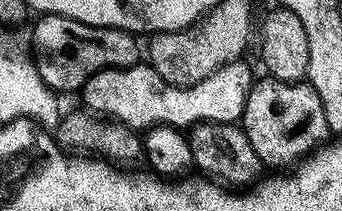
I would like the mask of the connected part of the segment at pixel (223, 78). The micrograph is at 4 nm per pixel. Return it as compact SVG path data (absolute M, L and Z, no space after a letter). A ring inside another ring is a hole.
M245 61L228 63L223 69L215 69L211 77L203 77L190 87L176 87L165 83L159 73L150 67L148 62L136 63L133 67L108 67L99 73L95 73L84 83L79 92L84 110L106 119L112 119L114 123L122 123L124 127L132 127L134 131L141 133L146 129L165 124L180 129L190 129L198 123L237 123L240 120L243 109L247 105L249 91L253 88L255 74Z

